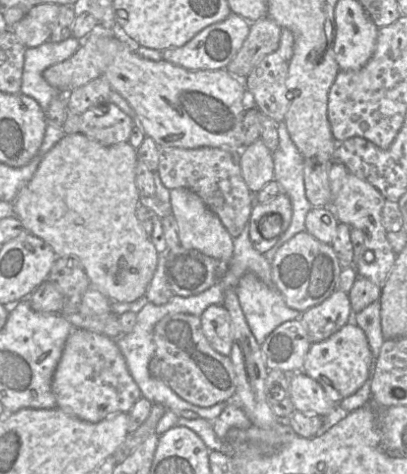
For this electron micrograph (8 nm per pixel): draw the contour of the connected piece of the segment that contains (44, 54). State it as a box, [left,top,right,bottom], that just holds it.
[21,36,82,112]

